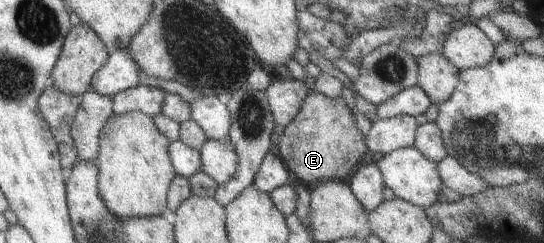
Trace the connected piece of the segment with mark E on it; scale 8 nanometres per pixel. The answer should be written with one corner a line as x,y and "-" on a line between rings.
309,91
297,115
283,127
277,144
272,146
274,153
283,162
293,179
311,184
324,181
344,181
361,160
368,149
364,138
357,129
351,110
342,98
327,98

